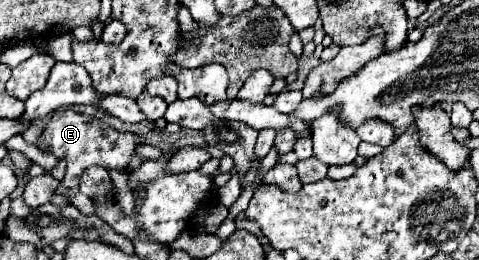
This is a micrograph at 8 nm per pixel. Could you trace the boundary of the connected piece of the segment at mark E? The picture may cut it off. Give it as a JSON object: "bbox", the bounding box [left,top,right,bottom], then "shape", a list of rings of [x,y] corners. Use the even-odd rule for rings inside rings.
{"bbox":[37,110,145,196],"shape":[[[57,110],[51,120],[47,122],[43,134],[37,140],[37,148],[41,152],[45,152],[49,146],[49,152],[59,158],[59,160],[67,160],[67,172],[65,178],[59,182],[57,186],[57,194],[61,196],[75,196],[79,192],[79,182],[81,176],[85,172],[85,168],[89,166],[101,166],[107,170],[129,170],[129,160],[135,154],[135,148],[141,146],[145,140],[145,136],[141,134],[133,134],[133,132],[117,132],[115,128],[111,128],[107,122],[73,112],[73,110]]]}

